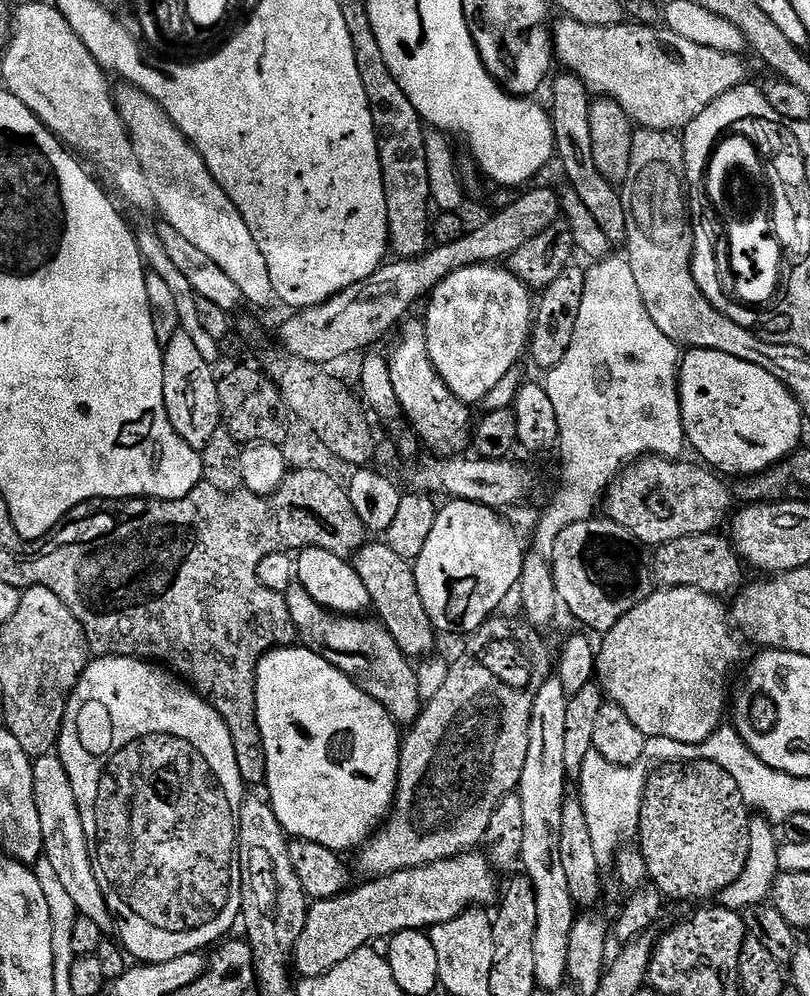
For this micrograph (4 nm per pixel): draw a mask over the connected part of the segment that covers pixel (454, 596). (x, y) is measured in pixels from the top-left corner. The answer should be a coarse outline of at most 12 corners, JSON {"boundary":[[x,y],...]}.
{"boundary":[[449,499],[414,561],[437,633],[477,632],[526,549],[495,508]]}

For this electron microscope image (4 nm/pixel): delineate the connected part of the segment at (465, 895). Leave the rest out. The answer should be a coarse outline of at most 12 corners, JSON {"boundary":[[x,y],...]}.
{"boundary":[[483,851],[378,876],[308,909],[291,963],[350,954],[495,905]]}

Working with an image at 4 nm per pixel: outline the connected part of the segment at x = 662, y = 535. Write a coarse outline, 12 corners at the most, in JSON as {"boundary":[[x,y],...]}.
{"boundary":[[651,454],[602,500],[644,546],[715,533],[733,489]]}

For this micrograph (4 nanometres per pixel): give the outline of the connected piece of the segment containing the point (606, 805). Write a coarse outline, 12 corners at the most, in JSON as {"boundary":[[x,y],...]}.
{"boundary":[[586,754],[578,791],[601,865],[640,831],[647,763]]}

